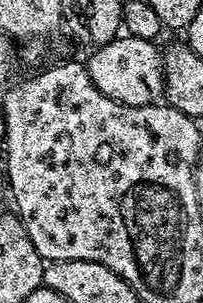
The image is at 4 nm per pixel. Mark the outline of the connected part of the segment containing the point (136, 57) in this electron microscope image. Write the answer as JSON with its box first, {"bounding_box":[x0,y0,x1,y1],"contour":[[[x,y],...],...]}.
{"bounding_box":[85,34,165,106],"contour":[[[120,34],[110,40],[108,44],[94,49],[90,53],[92,56],[86,57],[85,60],[89,78],[93,78],[93,86],[97,86],[97,90],[101,90],[101,94],[105,94],[105,98],[113,98],[113,102],[121,102],[125,106],[149,106],[160,103],[164,99],[165,93],[163,91],[164,53],[161,48],[159,52],[159,46],[153,40]]]}

